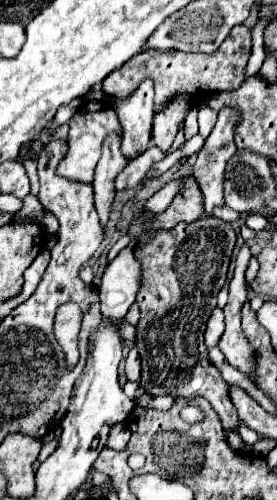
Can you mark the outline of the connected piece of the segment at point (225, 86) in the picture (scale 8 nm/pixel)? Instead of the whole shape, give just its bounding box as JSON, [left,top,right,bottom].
[102,26,252,112]

